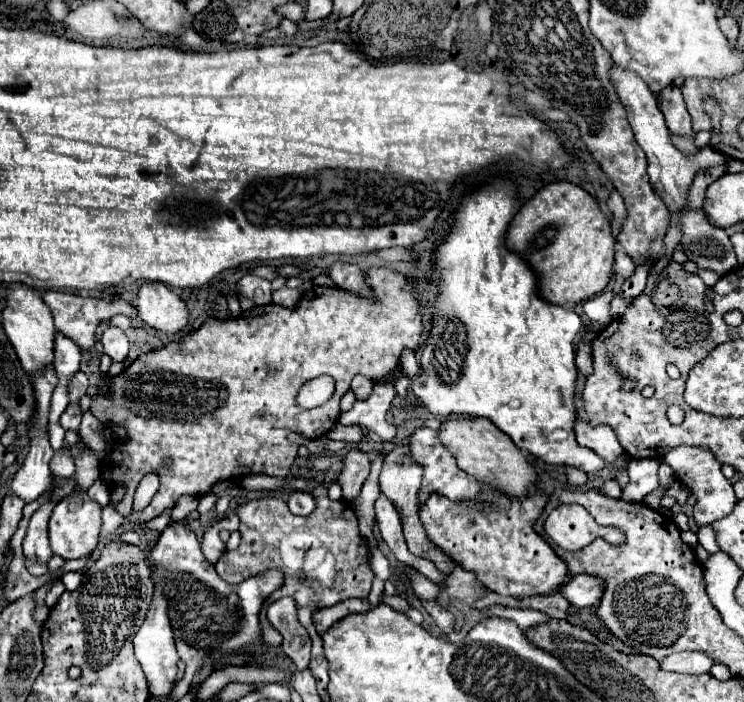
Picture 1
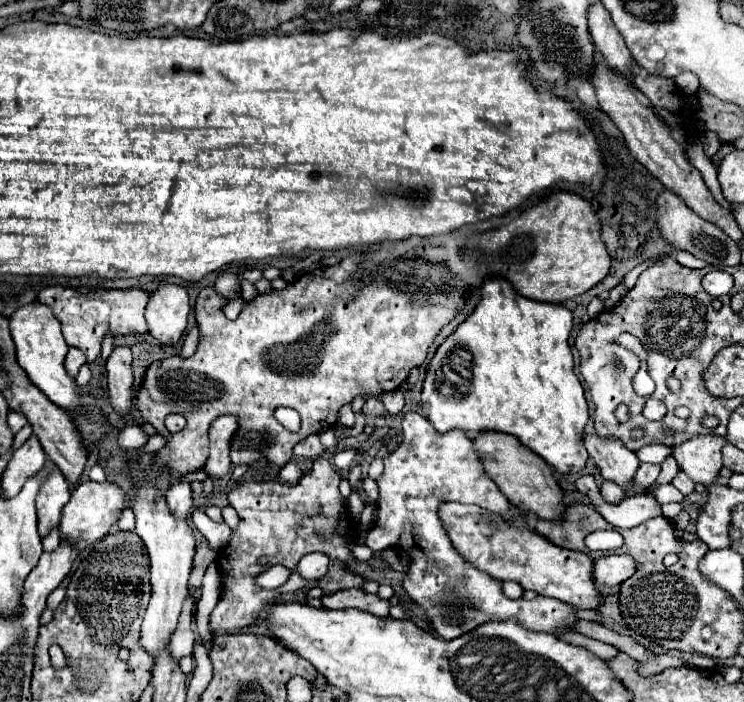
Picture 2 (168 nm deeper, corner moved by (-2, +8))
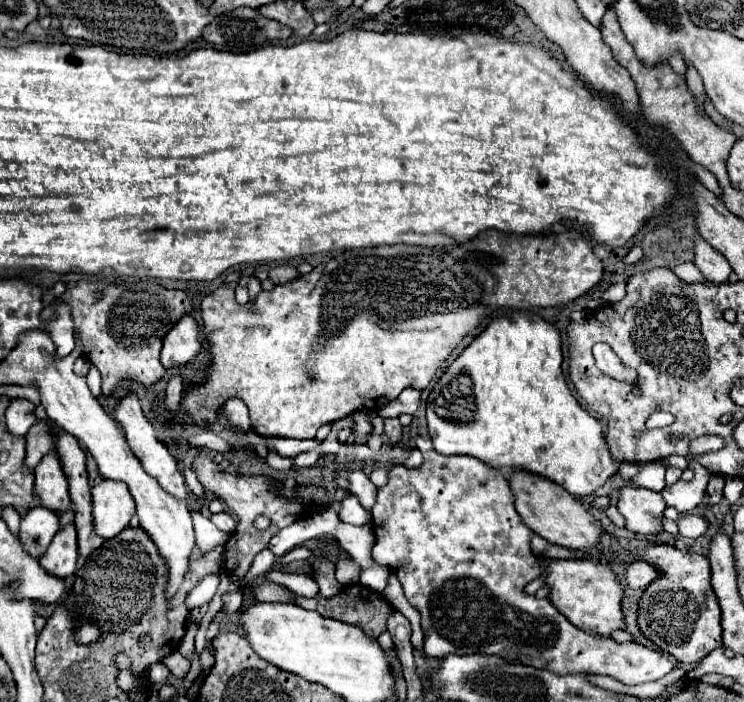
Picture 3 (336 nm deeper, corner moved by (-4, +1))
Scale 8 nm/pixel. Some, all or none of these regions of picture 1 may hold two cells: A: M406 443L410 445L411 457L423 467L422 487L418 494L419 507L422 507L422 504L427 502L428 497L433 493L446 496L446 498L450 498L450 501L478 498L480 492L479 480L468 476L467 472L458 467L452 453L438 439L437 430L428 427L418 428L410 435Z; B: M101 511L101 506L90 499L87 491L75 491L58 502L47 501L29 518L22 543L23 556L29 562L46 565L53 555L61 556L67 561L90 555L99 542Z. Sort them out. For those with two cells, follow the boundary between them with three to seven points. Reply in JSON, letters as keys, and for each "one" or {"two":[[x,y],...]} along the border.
{"A":"one","B":{"two":[[55,502],[48,518],[48,542],[53,554]]}}

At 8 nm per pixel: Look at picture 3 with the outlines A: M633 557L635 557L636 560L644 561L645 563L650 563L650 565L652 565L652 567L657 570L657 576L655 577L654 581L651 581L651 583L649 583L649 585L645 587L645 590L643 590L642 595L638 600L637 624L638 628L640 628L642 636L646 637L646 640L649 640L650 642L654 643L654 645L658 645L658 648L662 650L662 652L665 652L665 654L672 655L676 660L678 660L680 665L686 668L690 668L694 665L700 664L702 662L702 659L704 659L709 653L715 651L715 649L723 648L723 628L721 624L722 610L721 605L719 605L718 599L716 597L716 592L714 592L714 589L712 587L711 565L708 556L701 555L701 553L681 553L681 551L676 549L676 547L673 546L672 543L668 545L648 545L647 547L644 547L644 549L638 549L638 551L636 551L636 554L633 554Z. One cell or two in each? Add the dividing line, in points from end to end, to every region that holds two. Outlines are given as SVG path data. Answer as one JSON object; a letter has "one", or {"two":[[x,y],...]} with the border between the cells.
{"A":"one"}

